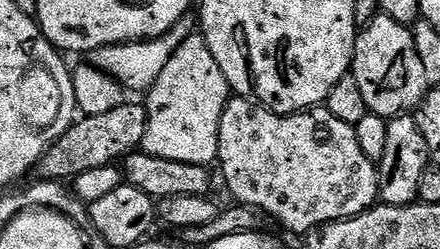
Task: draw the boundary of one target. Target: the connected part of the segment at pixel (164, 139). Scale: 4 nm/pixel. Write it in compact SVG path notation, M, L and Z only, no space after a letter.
M201 33L188 36L146 94L146 134L141 152L178 163L211 166L218 159L222 111L232 98L229 81Z

